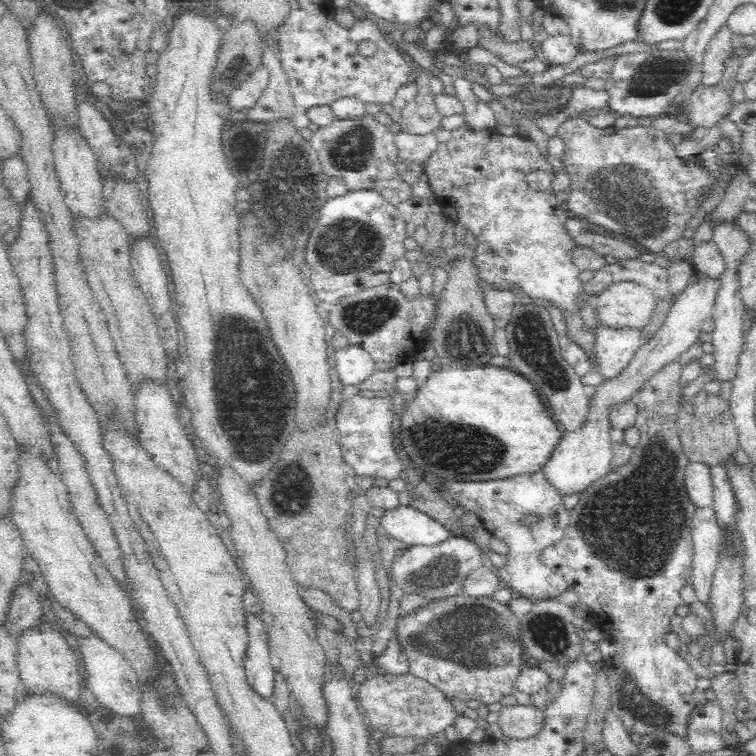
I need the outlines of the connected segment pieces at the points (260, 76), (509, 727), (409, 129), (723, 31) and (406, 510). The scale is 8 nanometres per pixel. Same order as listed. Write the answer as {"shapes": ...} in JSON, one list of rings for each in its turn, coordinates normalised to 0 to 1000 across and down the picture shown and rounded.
{"shapes":[[[[344,87],[325,108],[315,112],[315,116],[311,116],[298,130],[298,139],[304,148],[325,148],[325,146],[331,146],[347,127],[354,107],[356,95],[351,89]]],[[[667,933],[660,942],[659,958],[667,971],[679,978],[712,974],[722,960],[722,940],[701,933]]],[[[554,94],[548,104],[556,111],[556,124],[530,143],[530,156],[522,169],[545,179],[574,177],[582,169],[586,153],[577,147],[575,126],[566,114],[569,98]]],[[[960,30],[955,32],[939,50],[930,75],[929,112],[950,114],[956,108],[958,90],[967,75],[972,48],[968,37]]],[[[541,668],[511,675],[501,689],[505,702],[526,717],[546,722],[586,720],[603,705],[585,690]]]]}

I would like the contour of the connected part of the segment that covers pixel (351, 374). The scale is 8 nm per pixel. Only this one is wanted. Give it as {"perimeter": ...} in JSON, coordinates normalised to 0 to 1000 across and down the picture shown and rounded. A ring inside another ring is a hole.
{"perimeter":[[[463,456],[443,464],[444,489],[452,508],[479,508],[497,491],[496,476],[480,460]]]}

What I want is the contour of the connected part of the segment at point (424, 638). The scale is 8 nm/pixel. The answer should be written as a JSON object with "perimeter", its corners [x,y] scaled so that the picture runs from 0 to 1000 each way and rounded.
{"perimeter":[[[612,786],[574,794],[548,812],[528,817],[526,832],[529,851],[542,869],[544,892],[583,913],[604,933],[618,926],[651,931],[676,919],[694,880],[688,870],[687,820],[672,800],[652,791]]]}

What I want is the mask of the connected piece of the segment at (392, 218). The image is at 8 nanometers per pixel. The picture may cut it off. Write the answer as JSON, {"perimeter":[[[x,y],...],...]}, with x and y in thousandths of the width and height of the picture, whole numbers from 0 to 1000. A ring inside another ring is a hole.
{"perimeter":[[[474,251],[450,262],[439,262],[426,278],[426,291],[421,294],[421,302],[413,310],[407,328],[407,354],[413,360],[413,368],[407,370],[415,370],[415,381],[421,386],[415,392],[421,392],[431,402],[447,402],[460,392],[517,376],[519,356],[524,345],[534,340],[538,333],[534,328],[534,317],[538,312],[540,295],[526,276],[501,254]]]}

